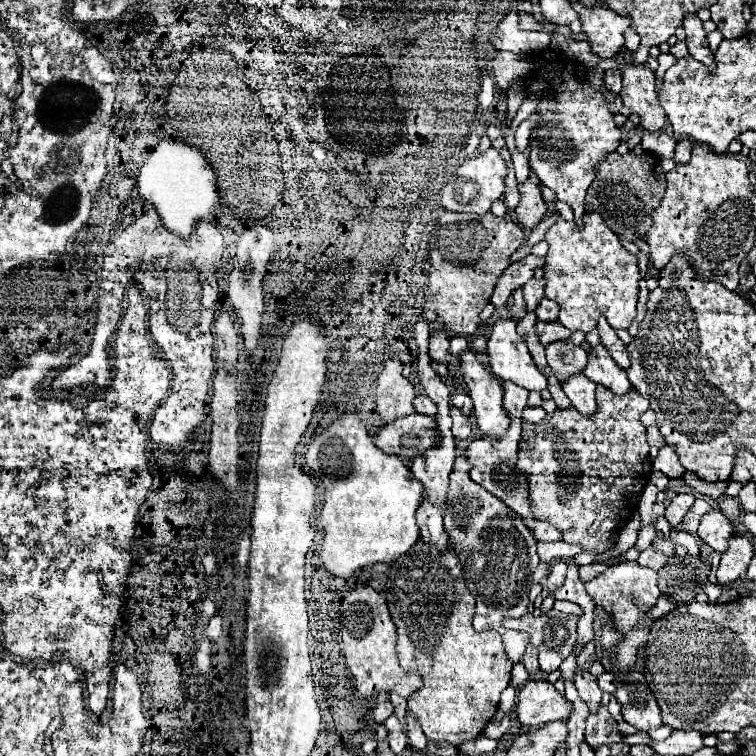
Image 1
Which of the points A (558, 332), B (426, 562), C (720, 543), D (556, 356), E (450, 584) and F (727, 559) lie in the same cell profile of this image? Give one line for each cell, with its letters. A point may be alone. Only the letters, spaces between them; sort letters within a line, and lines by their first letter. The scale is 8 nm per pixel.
A
B E
C
D
F

